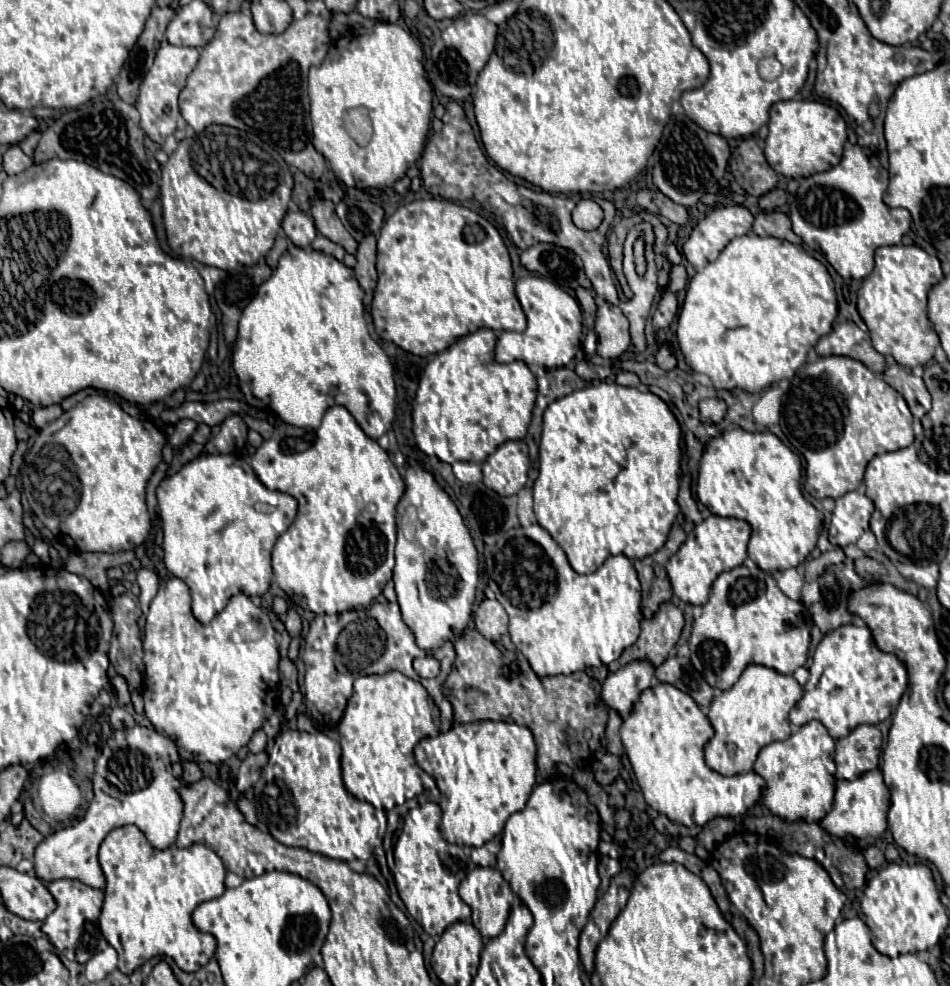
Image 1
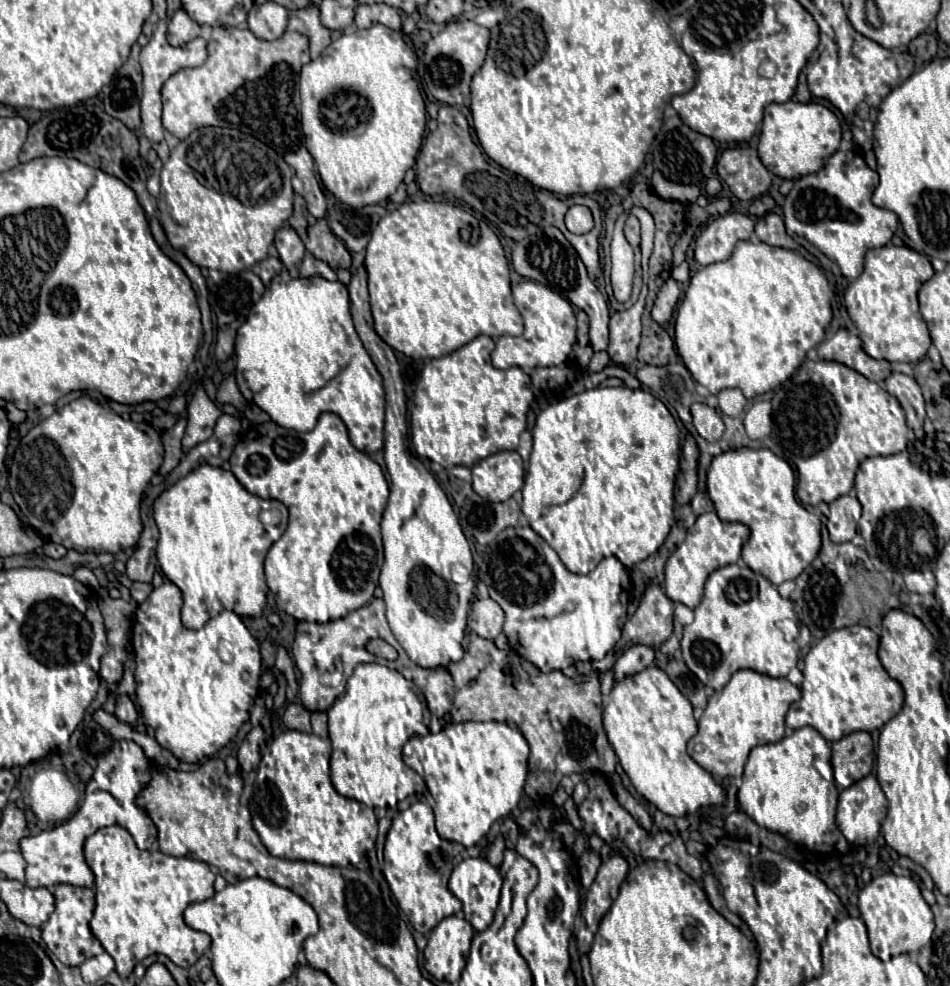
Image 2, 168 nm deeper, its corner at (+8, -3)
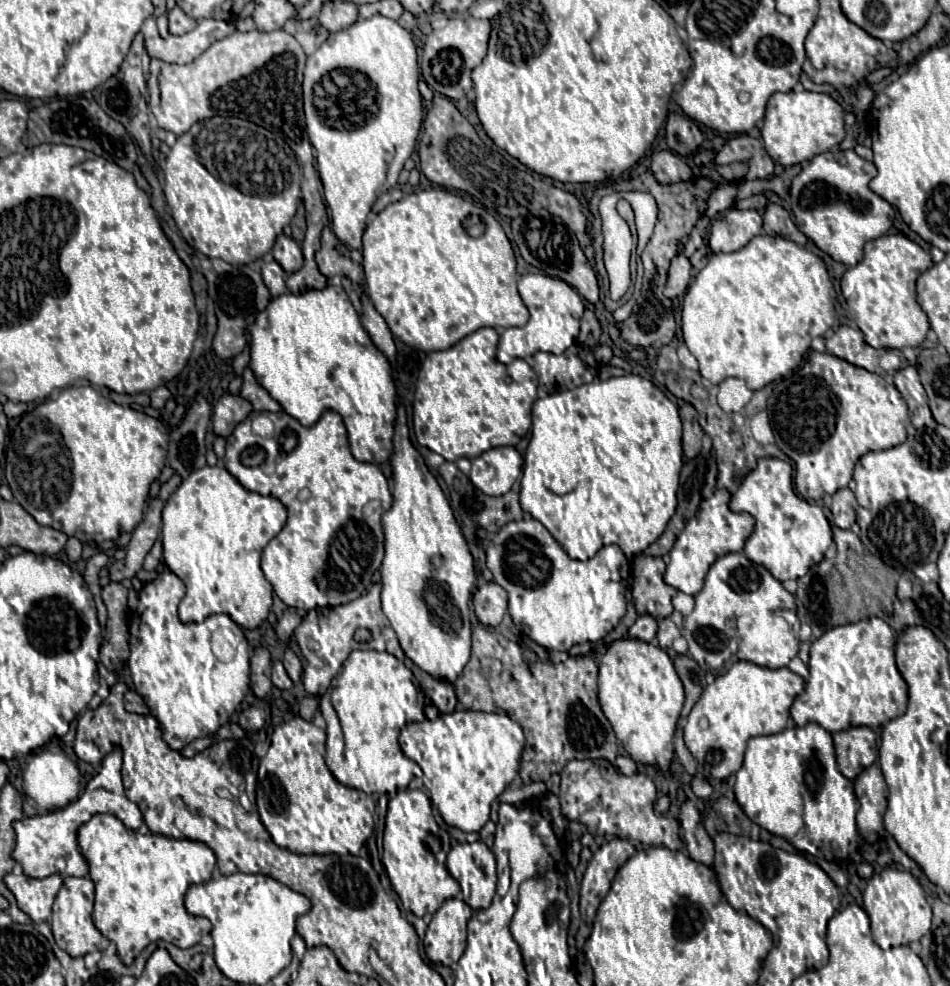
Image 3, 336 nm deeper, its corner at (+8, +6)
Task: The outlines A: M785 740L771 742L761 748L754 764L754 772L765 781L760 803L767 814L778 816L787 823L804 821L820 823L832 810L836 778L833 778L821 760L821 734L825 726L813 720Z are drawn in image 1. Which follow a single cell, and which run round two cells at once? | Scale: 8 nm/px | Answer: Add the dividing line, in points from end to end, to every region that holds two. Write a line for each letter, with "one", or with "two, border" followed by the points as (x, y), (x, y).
A: one

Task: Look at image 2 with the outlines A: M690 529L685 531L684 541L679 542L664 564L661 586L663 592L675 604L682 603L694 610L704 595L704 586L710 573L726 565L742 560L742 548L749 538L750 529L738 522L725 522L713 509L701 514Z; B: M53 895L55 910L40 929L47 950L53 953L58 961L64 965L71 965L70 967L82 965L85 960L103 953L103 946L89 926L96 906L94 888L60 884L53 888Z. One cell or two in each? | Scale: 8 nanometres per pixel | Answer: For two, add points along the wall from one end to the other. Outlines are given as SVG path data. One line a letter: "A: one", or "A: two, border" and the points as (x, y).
A: one
B: one

